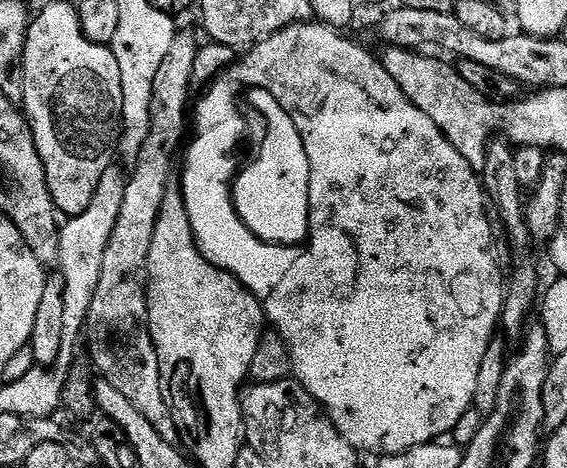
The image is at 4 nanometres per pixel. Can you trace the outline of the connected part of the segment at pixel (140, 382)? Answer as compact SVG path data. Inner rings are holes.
M179 32L157 72L153 83L149 136L141 149L140 159L129 172L125 200L121 200L117 225L113 228L113 236L109 236L109 248L105 248L101 280L97 280L97 292L93 292L93 304L89 304L85 323L90 361L98 373L99 370L103 373L100 374L102 381L113 384L113 388L117 388L117 392L121 392L121 396L125 396L125 400L129 400L129 404L153 424L157 436L172 444L179 442L179 429L171 415L171 403L163 393L159 361L147 319L147 265L149 244L153 244L157 216L165 201L165 188L173 176L171 161L178 150L180 153L183 129L186 131L189 126L187 101L193 93L193 60L197 60L200 49L200 43L195 43L193 35Z

